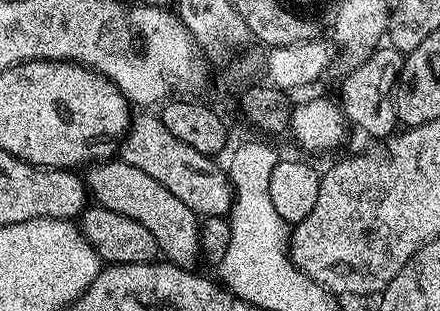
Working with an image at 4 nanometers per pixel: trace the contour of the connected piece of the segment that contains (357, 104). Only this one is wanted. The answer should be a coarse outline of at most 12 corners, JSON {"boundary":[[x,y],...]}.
{"boundary":[[378,47],[341,81],[350,126],[388,138],[403,55]]}

